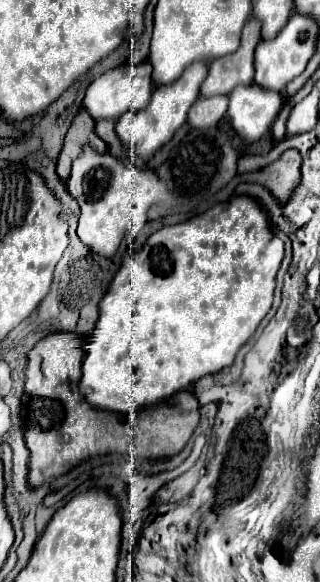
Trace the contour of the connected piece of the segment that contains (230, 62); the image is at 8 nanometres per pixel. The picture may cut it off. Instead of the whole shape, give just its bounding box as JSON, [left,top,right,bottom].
[200,17,260,97]

